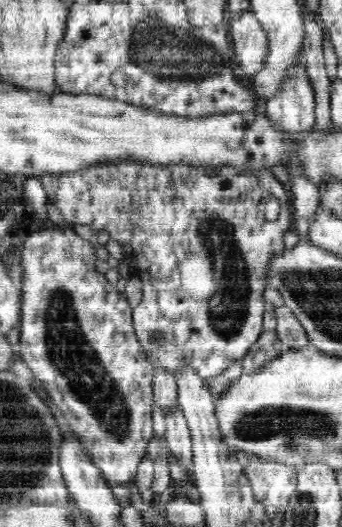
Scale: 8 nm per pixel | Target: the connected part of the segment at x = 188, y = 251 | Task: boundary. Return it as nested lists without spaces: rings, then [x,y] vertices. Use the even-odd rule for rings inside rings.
[[[120,160],[118,165],[94,164],[89,168],[82,168],[78,171],[61,174],[51,174],[46,172],[38,177],[47,193],[47,201],[54,207],[58,207],[62,212],[65,221],[70,224],[88,225],[94,233],[108,231],[112,241],[120,245],[130,245],[133,252],[130,257],[136,261],[133,274],[140,278],[142,282],[142,299],[136,309],[133,309],[133,328],[137,334],[138,341],[141,342],[142,349],[148,357],[151,366],[161,367],[176,376],[176,371],[180,367],[191,367],[196,373],[206,380],[215,378],[216,375],[224,373],[230,365],[234,365],[238,359],[242,359],[250,348],[258,341],[263,332],[264,292],[268,288],[269,263],[274,256],[281,256],[284,253],[284,231],[290,229],[292,225],[292,213],[288,207],[288,191],[284,189],[284,184],[274,176],[268,169],[261,169],[256,172],[242,172],[234,169],[190,169],[186,164],[170,164],[164,167],[154,167],[152,164],[138,165],[138,160]],[[271,197],[278,199],[280,211],[274,221],[268,221],[264,216],[263,204]],[[154,333],[164,333],[165,344],[158,346],[153,342]]]

